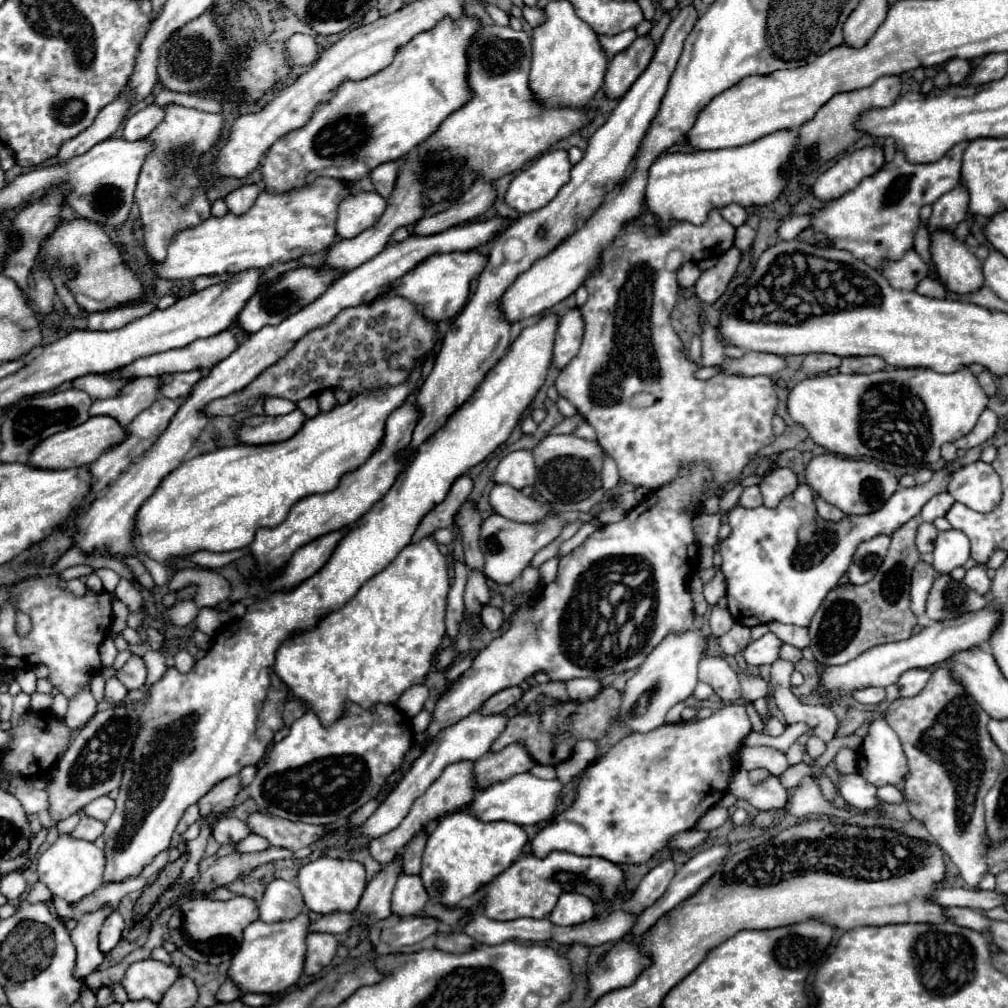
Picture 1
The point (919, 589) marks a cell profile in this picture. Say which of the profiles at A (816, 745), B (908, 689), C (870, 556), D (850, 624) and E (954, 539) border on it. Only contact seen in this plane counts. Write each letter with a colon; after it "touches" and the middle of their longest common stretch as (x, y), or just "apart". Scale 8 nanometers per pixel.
A: apart
B: apart
C: apart
D: touches (909, 591)
E: touches (933, 567)

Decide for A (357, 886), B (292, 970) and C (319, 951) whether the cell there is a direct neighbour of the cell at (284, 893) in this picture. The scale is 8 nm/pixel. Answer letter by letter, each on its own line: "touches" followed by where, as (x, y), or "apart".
A: touches (300, 895)
B: touches (281, 920)
C: apart

